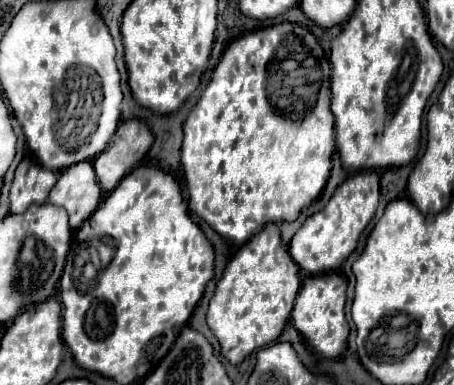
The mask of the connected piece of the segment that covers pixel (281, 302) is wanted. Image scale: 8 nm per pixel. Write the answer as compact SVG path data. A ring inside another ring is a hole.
M273 223L263 227L229 261L209 301L207 325L221 345L221 355L229 363L239 365L255 349L275 341L289 321L299 287L299 267L283 245L279 227Z

